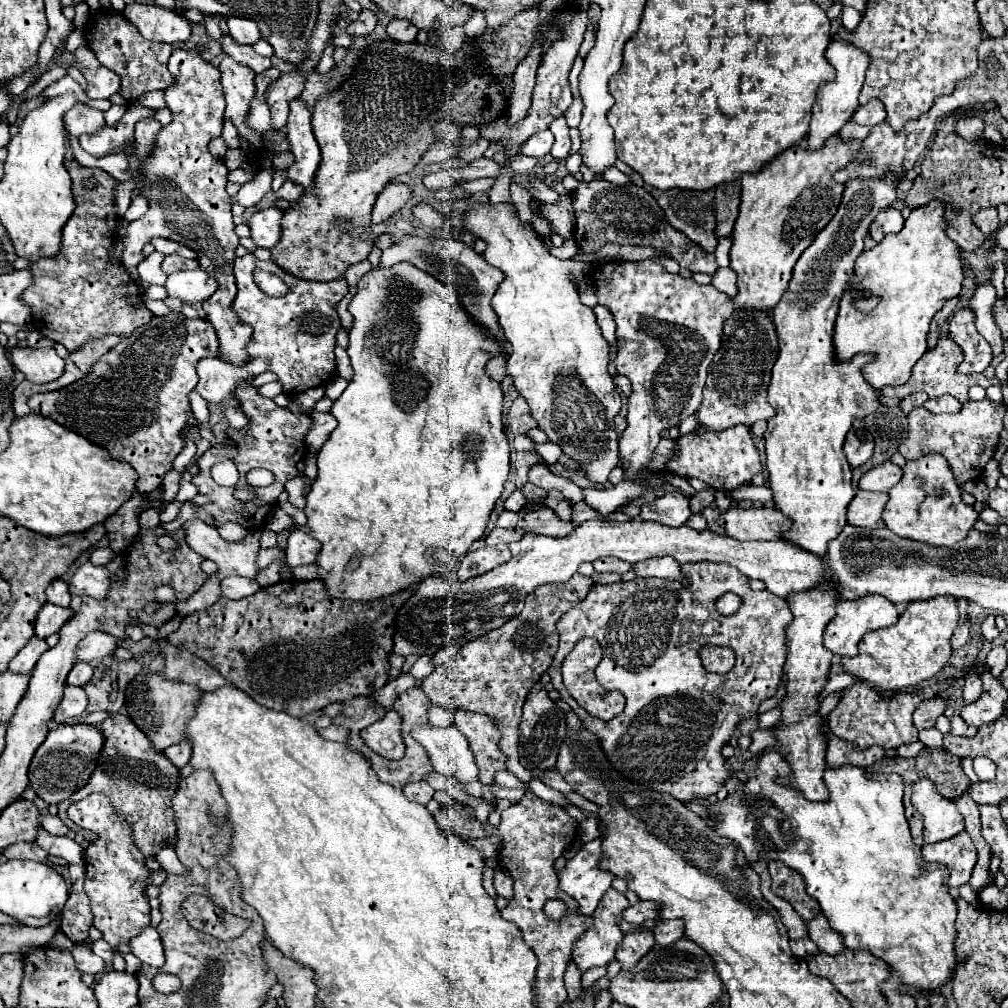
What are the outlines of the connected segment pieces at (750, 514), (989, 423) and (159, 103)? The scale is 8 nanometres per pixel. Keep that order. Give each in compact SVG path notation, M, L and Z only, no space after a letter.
M732 506L718 520L728 536L736 540L780 540L786 530L790 530L792 520L780 510L766 506L740 508Z
M990 398L978 402L968 400L956 414L932 414L926 408L914 408L908 414L908 438L898 446L898 452L906 460L916 460L930 452L938 452L952 466L958 484L966 480L978 480L998 444L998 436L1002 432L1002 416L1004 404L992 402Z
M163 91L146 92L139 96L136 101L143 106L153 109L166 107Z

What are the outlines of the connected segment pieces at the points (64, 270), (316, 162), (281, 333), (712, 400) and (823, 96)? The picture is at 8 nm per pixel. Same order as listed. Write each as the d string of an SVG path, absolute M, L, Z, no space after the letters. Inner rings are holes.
M70 160L66 162L66 170L72 178L76 210L72 212L72 216L68 218L68 222L62 230L62 242L60 242L58 254L52 258L40 258L38 262L34 262L30 266L30 270L34 274L34 284L30 288L26 288L22 298L32 308L32 322L36 326L36 330L46 338L64 344L72 352L90 336L100 336L100 334L110 334L110 332L128 336L134 328L148 324L152 318L152 312L142 304L142 290L136 286L136 282L132 282L132 278L124 272L124 268L120 264L108 264L108 252L114 246L114 238L118 236L116 224L120 222L120 218L116 216L114 206L112 206L114 180L110 180L110 176L106 176L104 170L100 170L100 168L86 168L86 166L80 166L78 162L70 162ZM92 176L96 176L100 182L96 184L96 188L86 190L82 186L82 182L92 180Z
M302 98L290 102L290 116L286 124L286 136L290 142L290 152L296 162L286 170L286 180L294 180L306 192L316 184L316 172L320 166L320 148L310 126L312 112Z
M248 252L248 256L234 260L238 294L234 298L232 308L244 324L254 328L254 334L246 344L246 352L250 360L266 358L268 370L278 376L278 382L282 384L282 392L288 396L330 382L336 376L334 346L336 346L336 332L340 328L340 318L334 312L334 306L348 292L346 280L340 278L332 282L312 282L296 276L288 276L288 278L280 276L290 286L290 292L288 296L282 298L270 298L254 284L252 278L254 268L268 270L276 276L278 270L282 270L272 260L260 262L252 252Z
M734 310L734 316L724 324L722 348L708 368L704 400L698 408L698 422L706 430L724 430L738 424L752 426L758 420L770 420L774 408L766 400L770 370L778 358L778 340L768 314L756 310Z
M830 42L826 58L836 68L836 80L830 84L822 84L822 88L818 90L818 98L812 108L816 110L816 114L812 116L810 132L806 136L808 150L818 150L830 136L834 136L850 120L850 116L858 108L858 94L864 82L864 70L868 66L868 56L854 44L844 44L844 42Z

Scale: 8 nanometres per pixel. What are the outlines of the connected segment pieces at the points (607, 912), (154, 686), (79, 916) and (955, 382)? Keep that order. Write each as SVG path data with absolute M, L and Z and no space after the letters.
M614 888L602 896L598 908L594 910L594 926L576 942L572 950L572 960L582 972L596 966L608 966L614 960L616 948L624 938L618 922L628 906L628 898Z
M140 672L126 688L126 714L132 722L150 738L156 752L166 750L186 738L186 722L194 714L194 702L200 690L186 682L176 682L164 678L164 674L144 674Z
M82 864L70 866L72 890L62 910L62 926L60 926L60 930L76 944L82 944L88 938L88 930L92 926L90 898L86 898L86 890L84 890L84 872L86 868Z
M940 338L940 344L932 350L928 350L912 368L912 376L906 384L902 386L886 386L880 390L882 396L890 396L890 398L906 398L914 392L926 392L930 398L938 398L944 394L950 394L954 398L958 398L960 402L968 400L968 388L974 384L980 384L982 388L988 388L992 384L992 380L988 380L984 374L958 374L956 368L958 364L964 360L962 348L950 340L950 338Z

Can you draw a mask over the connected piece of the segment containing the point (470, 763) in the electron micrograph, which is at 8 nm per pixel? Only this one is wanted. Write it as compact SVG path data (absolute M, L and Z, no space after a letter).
M426 722L426 724L416 724L412 728L412 736L414 736L414 740L418 740L418 744L422 744L422 748L426 750L436 772L456 778L464 786L466 794L482 796L482 784L478 782L478 766L474 762L474 754L470 752L470 744L468 744L466 736L462 736L462 732L458 732L458 728L454 728L454 726L440 728L440 726Z

